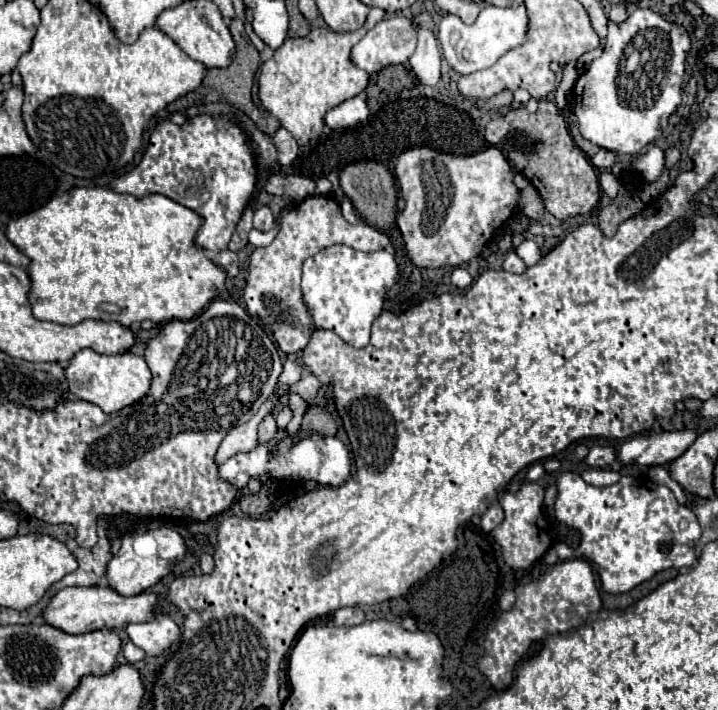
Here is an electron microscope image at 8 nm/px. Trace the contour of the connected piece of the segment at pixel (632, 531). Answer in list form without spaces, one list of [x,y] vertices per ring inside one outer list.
[[[580,474],[558,476],[556,520],[580,532],[582,540],[576,556],[590,560],[600,574],[602,588],[610,594],[630,592],[666,568],[692,566],[696,562],[696,542],[702,534],[694,512],[678,504],[676,496],[660,484],[622,476],[612,486],[586,484]]]

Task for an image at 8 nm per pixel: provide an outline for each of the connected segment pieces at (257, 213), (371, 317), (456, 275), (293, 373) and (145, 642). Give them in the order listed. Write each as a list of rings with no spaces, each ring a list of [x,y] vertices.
[[[260,206],[254,210],[254,228],[258,230],[270,230],[274,224],[274,216],[268,206]]]
[[[344,244],[330,246],[304,262],[302,292],[310,308],[316,328],[334,330],[344,342],[354,348],[364,348],[370,342],[370,326],[382,312],[384,296],[398,276],[398,264],[388,250],[360,252]]]
[[[462,267],[455,268],[451,274],[451,282],[459,289],[467,289],[473,283],[473,278],[468,271]]]
[[[286,360],[286,362],[284,362],[282,376],[278,378],[276,388],[282,388],[282,386],[292,386],[292,384],[296,384],[296,382],[300,380],[300,376],[302,376],[302,368],[300,368],[296,362]]]
[[[156,616],[150,622],[128,624],[126,632],[130,640],[142,648],[148,656],[162,656],[180,638],[180,628],[170,616]]]

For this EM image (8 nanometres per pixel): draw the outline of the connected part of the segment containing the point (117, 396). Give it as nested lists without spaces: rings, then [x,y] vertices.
[[[84,348],[70,360],[66,368],[66,378],[68,378],[68,388],[76,398],[92,402],[100,406],[104,412],[118,412],[124,406],[130,406],[148,394],[152,372],[144,362],[144,358],[132,352],[106,356],[90,348]]]

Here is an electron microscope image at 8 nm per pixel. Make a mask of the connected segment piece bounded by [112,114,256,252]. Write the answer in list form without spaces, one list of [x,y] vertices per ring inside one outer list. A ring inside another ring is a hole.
[[[206,114],[194,116],[182,126],[176,126],[174,122],[162,122],[152,132],[148,150],[142,156],[140,164],[134,170],[130,170],[126,176],[116,178],[112,182],[112,190],[116,192],[126,192],[136,198],[142,198],[146,194],[164,194],[180,202],[182,206],[196,210],[204,218],[204,224],[196,236],[196,244],[210,252],[220,252],[228,248],[230,236],[254,192],[254,186],[256,186],[256,162],[248,146],[248,136],[238,126],[232,124],[232,116],[212,118]]]

